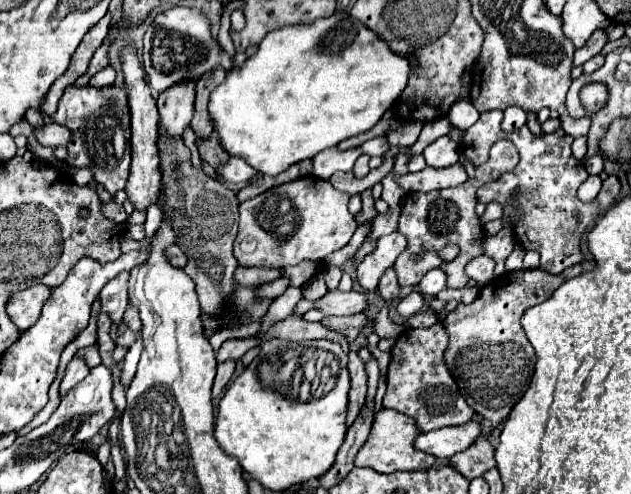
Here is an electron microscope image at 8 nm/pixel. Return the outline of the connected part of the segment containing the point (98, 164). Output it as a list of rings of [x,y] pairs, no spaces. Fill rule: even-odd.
[[[66,87],[58,111],[52,117],[54,123],[66,125],[72,129],[72,143],[68,145],[68,163],[74,167],[90,167],[94,173],[96,183],[102,183],[106,191],[112,195],[120,189],[124,189],[130,173],[130,147],[128,141],[124,145],[124,153],[118,159],[116,149],[110,139],[102,139],[102,127],[120,127],[124,135],[128,135],[130,127],[130,115],[128,115],[128,101],[126,101],[126,91],[122,87]]]

